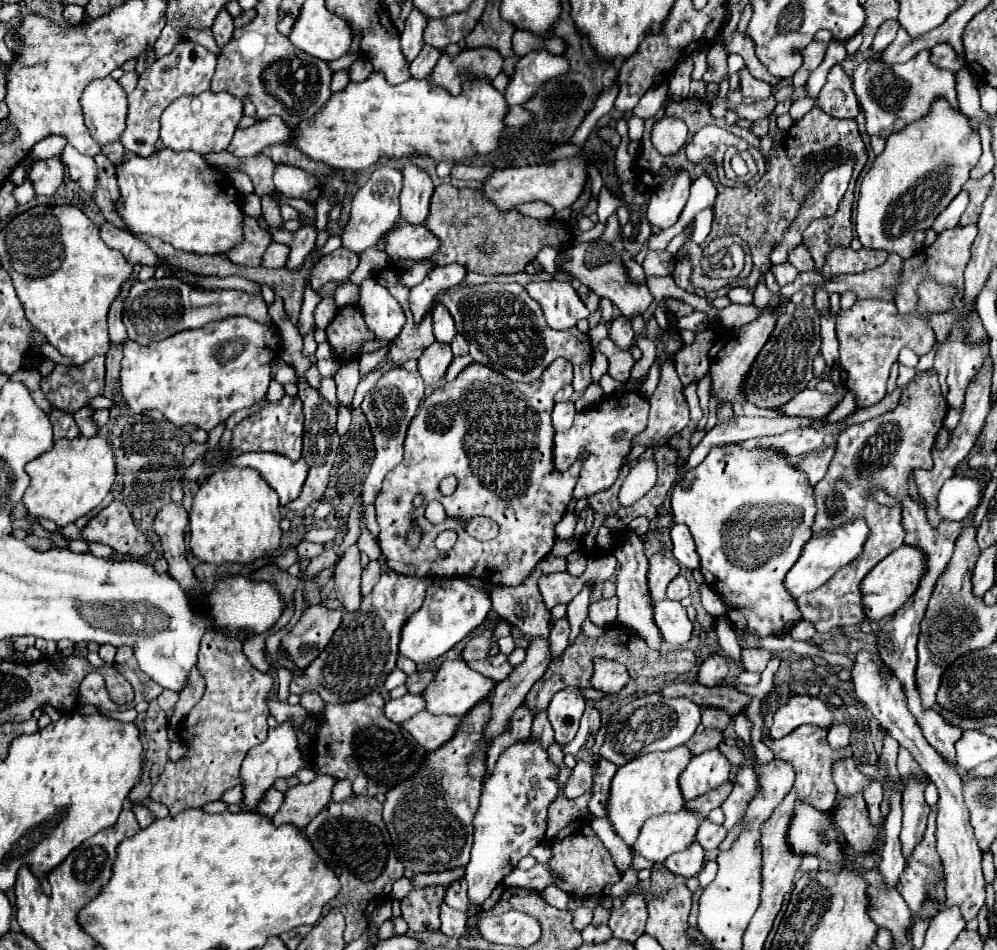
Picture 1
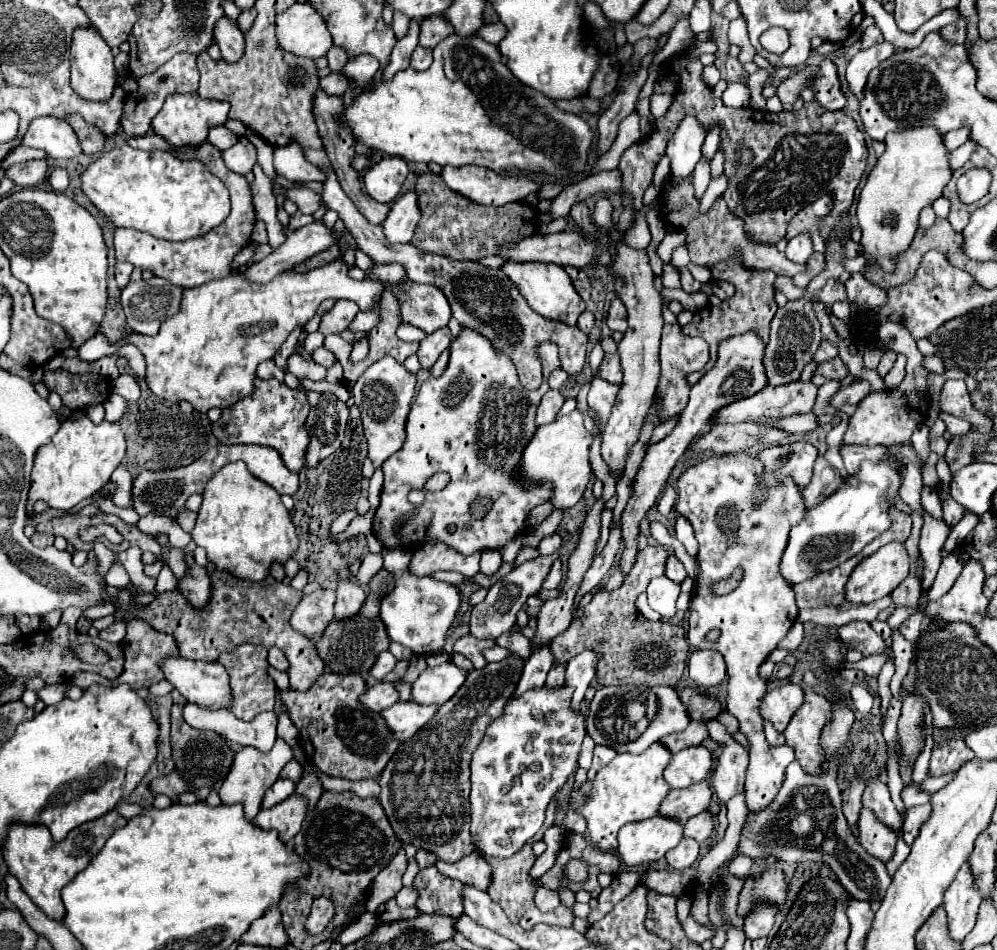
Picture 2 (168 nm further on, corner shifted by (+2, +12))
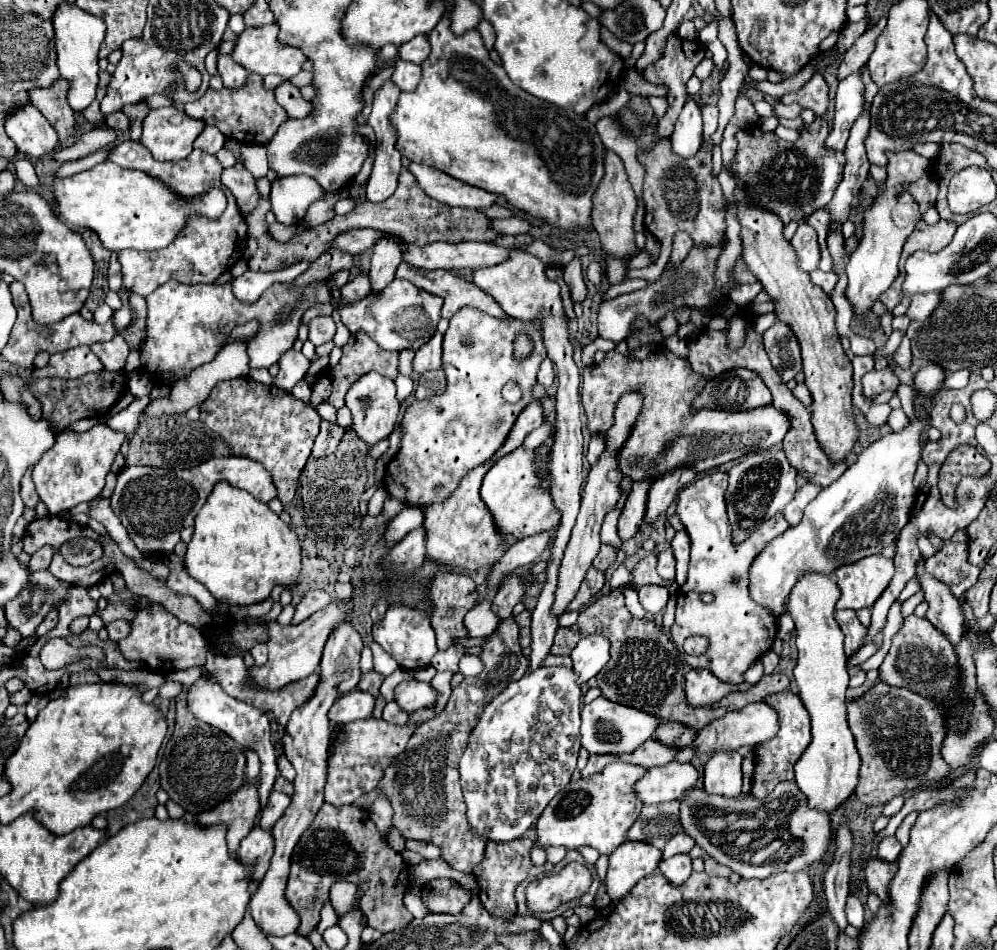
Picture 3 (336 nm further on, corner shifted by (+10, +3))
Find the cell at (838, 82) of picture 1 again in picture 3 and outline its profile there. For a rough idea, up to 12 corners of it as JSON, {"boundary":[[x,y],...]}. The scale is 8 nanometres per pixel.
{"boundary":[[815,73],[799,91],[781,97],[817,117],[825,115],[827,83]]}

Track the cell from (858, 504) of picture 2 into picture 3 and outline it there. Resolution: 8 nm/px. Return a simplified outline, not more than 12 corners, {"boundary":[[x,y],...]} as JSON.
{"boundary":[[937,363],[913,377],[915,411],[773,539],[749,597],[781,615],[805,571],[881,553],[917,499],[913,475]]}

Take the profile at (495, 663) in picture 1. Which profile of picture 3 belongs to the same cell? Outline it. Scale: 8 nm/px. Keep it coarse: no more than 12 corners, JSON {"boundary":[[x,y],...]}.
{"boundary":[[451,645],[437,651],[429,665],[437,671],[457,671],[465,649]]}

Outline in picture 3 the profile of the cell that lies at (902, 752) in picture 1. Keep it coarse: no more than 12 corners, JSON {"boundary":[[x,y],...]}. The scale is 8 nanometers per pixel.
{"boundary":[[901,603],[890,607],[883,632],[898,632],[902,627]]}

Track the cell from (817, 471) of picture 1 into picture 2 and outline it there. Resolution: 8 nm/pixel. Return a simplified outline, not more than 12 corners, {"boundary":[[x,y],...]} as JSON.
{"boundary":[[811,442],[771,446],[763,484],[793,476],[805,488],[813,476],[817,448]]}

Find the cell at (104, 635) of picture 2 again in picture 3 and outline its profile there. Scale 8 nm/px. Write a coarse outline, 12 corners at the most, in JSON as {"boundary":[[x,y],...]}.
{"boundary":[[117,619],[107,625],[109,639],[121,641],[129,635],[131,623]]}

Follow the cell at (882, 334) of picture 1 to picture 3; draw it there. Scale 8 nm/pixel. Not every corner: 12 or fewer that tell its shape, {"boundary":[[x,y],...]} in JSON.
{"boundary":[[939,291],[915,295],[907,317],[925,321],[937,307]]}

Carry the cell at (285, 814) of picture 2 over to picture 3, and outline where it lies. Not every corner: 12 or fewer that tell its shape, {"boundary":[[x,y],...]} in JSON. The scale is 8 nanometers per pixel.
{"boundary":[[253,827],[237,859],[251,867],[253,887],[261,883],[273,855],[273,835]]}

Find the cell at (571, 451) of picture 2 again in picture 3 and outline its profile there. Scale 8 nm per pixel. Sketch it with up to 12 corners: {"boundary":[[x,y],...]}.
{"boundary":[[519,447],[479,493],[503,537],[553,531],[559,511],[535,451]]}

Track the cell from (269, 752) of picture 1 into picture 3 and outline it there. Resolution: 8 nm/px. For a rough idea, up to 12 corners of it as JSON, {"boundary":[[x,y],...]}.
{"boundary":[[243,785],[197,825],[227,825],[229,853],[253,829],[257,785]]}

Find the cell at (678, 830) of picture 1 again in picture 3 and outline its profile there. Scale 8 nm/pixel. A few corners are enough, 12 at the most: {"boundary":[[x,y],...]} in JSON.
{"boundary":[[625,841],[609,855],[605,889],[621,901],[655,873],[661,851]]}

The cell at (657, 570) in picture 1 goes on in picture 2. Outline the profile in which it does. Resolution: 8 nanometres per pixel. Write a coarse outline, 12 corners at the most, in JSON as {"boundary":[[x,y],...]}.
{"boundary":[[647,546],[551,644],[555,664],[597,650],[597,684],[675,688],[685,630],[635,608],[669,552]]}

